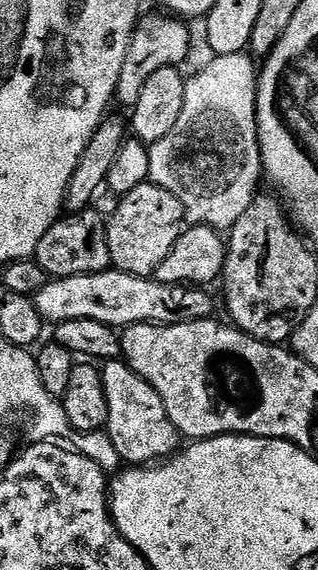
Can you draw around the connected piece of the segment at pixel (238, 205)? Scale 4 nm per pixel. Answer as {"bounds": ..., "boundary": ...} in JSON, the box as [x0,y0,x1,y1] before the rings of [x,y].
{"bounds":[148,52,263,232],"boundary":[[[245,52],[216,55],[210,60],[203,70],[188,79],[185,105],[172,131],[148,147],[148,181],[165,188],[181,202],[184,219],[190,225],[209,226],[227,232],[245,214],[245,209],[257,196],[257,182],[263,176],[255,116],[258,71],[256,61]]]}

